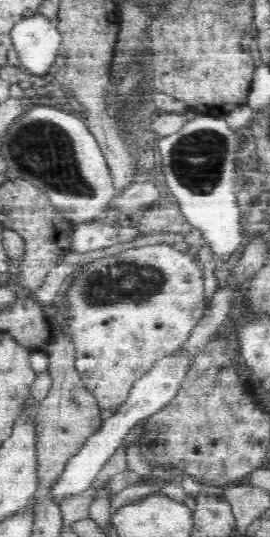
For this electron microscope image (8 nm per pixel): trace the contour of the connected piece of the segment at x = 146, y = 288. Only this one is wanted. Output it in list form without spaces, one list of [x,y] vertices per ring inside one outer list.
[[[166,244],[161,245],[146,245],[146,247],[136,247],[135,249],[128,249],[122,251],[118,255],[110,255],[96,259],[93,263],[90,263],[90,267],[86,267],[70,285],[70,289],[66,291],[66,297],[68,297],[68,307],[66,311],[60,311],[58,309],[58,315],[54,317],[56,319],[56,325],[58,327],[64,327],[68,333],[70,333],[70,343],[74,347],[74,357],[76,357],[75,369],[77,374],[80,376],[80,380],[86,389],[90,390],[96,400],[98,400],[98,406],[104,410],[110,410],[112,413],[116,413],[117,409],[128,399],[131,387],[133,383],[145,376],[146,373],[150,372],[150,369],[154,367],[154,363],[158,363],[164,357],[168,355],[174,355],[182,344],[188,339],[190,332],[199,319],[205,312],[204,298],[204,277],[202,277],[202,270],[196,265],[194,257],[190,253],[182,253],[182,251],[176,251],[176,247],[168,247]]]

